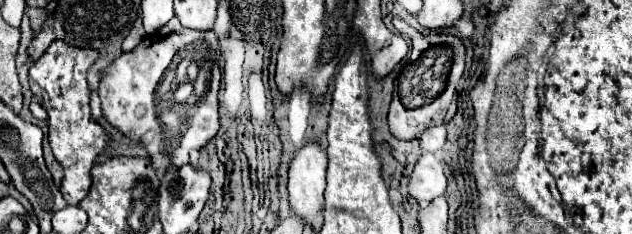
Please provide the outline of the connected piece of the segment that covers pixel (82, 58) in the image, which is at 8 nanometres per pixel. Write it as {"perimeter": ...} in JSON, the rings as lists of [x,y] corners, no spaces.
{"perimeter":[[[54,41],[46,53],[34,61],[34,65],[28,71],[30,87],[34,97],[40,101],[40,105],[48,111],[50,129],[48,129],[48,141],[52,145],[52,151],[60,165],[64,167],[64,179],[60,185],[60,191],[68,205],[78,205],[88,189],[90,189],[90,169],[96,165],[96,157],[104,151],[108,135],[106,131],[92,119],[90,115],[90,89],[86,81],[88,67],[98,59],[98,53],[92,49],[80,49],[66,45],[64,41]]]}

